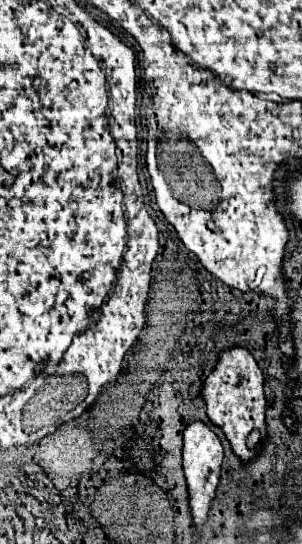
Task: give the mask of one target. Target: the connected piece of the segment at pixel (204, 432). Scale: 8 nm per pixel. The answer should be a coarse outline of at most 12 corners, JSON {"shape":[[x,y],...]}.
{"shape":[[202,421],[188,423],[184,473],[194,525],[204,525],[224,451]]}

